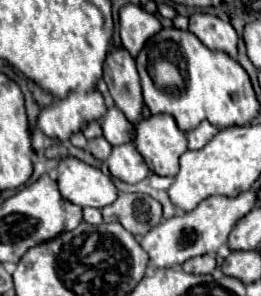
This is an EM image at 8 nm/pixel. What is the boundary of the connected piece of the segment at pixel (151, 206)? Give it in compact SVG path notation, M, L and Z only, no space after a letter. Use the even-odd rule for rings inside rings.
M120 194L114 204L102 208L102 216L104 216L104 222L120 222L134 236L144 236L148 230L152 230L156 224L160 224L162 204L148 194Z

